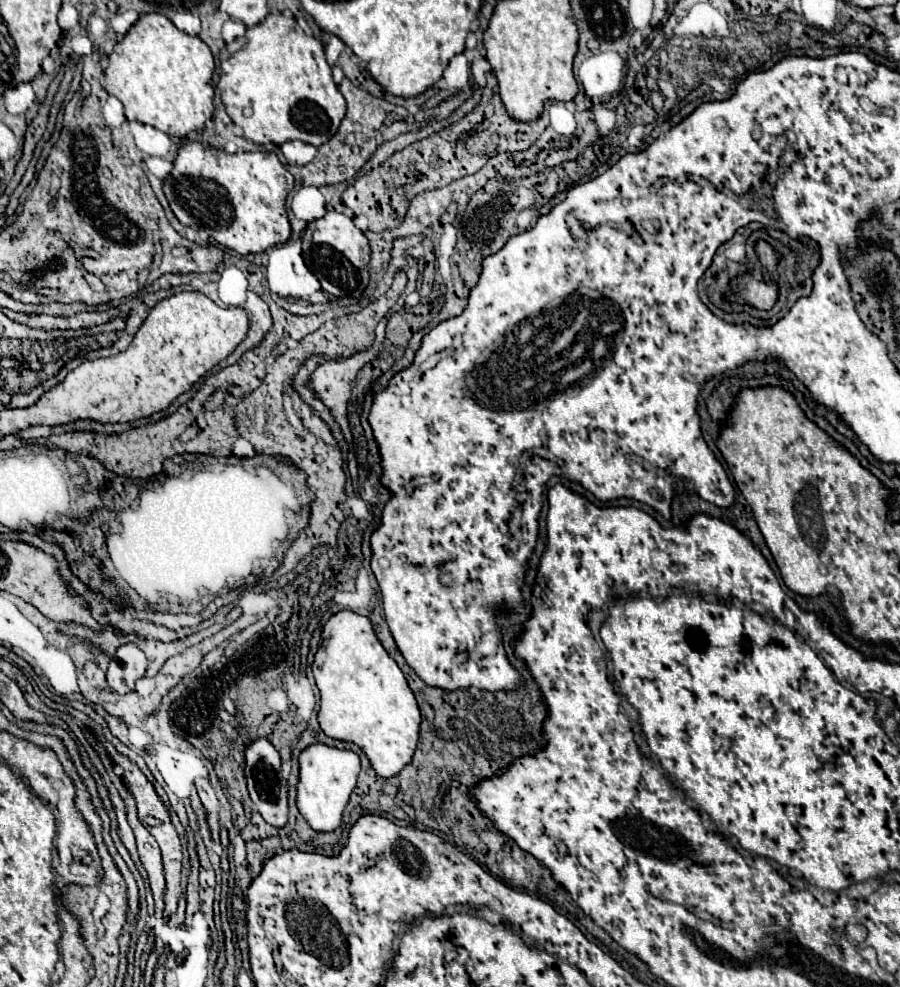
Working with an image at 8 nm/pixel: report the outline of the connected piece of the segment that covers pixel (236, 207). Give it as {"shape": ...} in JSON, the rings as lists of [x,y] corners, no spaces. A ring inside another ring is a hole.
{"shape":[[[186,142],[178,150],[170,176],[164,178],[164,194],[182,224],[204,228],[212,240],[244,256],[290,238],[286,198],[292,188],[294,176],[274,152],[226,154],[200,142]]]}

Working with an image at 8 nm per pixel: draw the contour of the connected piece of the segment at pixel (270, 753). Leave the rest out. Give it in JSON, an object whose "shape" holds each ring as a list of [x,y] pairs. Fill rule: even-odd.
{"shape":[[[256,738],[246,746],[244,754],[246,754],[244,772],[246,772],[250,800],[256,804],[258,812],[268,824],[284,826],[288,820],[288,780],[282,774],[280,752],[274,748],[274,744],[268,738]]]}

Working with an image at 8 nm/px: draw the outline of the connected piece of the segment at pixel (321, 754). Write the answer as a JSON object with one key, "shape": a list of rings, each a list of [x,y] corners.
{"shape":[[[314,742],[298,756],[300,782],[298,782],[298,810],[314,830],[336,830],[342,822],[342,812],[348,804],[350,792],[356,786],[360,772],[360,758],[350,748],[334,748]]]}

